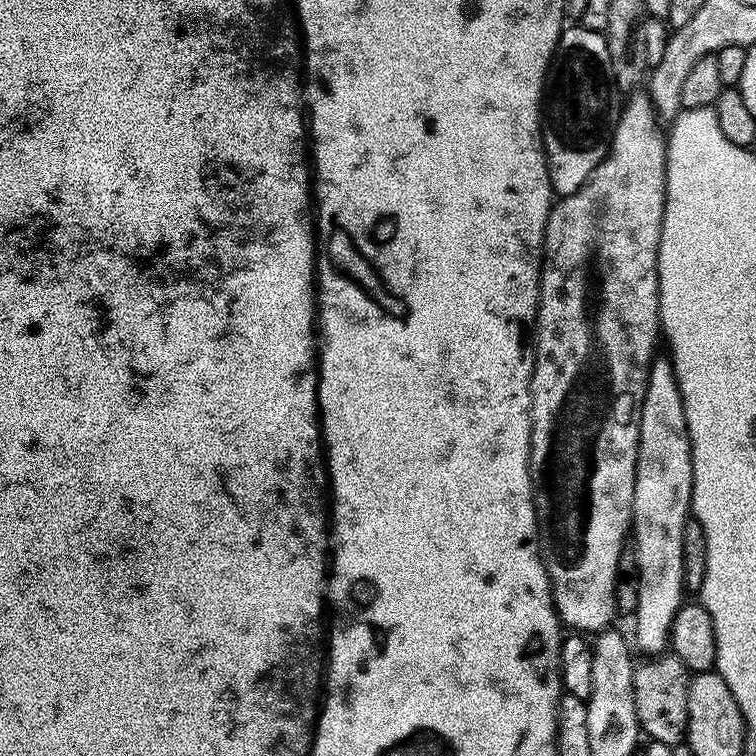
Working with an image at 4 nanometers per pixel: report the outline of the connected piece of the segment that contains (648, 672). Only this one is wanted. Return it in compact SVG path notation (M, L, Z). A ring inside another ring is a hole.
M656 654L639 661L634 670L634 706L643 735L663 744L683 744L688 735L688 686L690 673L682 658Z

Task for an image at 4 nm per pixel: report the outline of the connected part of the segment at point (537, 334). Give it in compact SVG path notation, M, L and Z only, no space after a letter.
M632 94L632 95L629 95L629 96L628 96L628 97L627 97L627 99L625 99L625 100L628 100L628 101L626 101L626 102L625 102L625 104L624 104L624 101L623 101L623 104L622 104L622 107L621 107L621 108L620 108L620 109L619 109L619 112L618 112L618 119L617 119L617 120L616 120L616 121L615 121L615 124L614 124L614 127L613 127L613 129L612 129L612 143L611 143L611 144L609 144L609 146L608 146L608 152L607 152L607 154L605 154L605 155L604 155L604 160L603 160L603 162L602 162L602 163L601 163L601 164L599 164L599 165L598 165L598 166L597 166L597 168L595 168L595 170L593 170L593 172L592 172L592 177L590 177L590 178L589 178L589 180L587 180L587 182L585 182L585 183L584 183L584 185L583 185L583 186L581 186L581 187L580 187L580 188L579 188L579 190L578 190L578 191L576 191L576 193L575 193L575 194L574 194L574 195L573 195L573 196L565 196L565 197L563 197L563 198L560 198L560 199L557 199L557 200L556 200L556 201L555 201L555 203L553 203L553 206L552 206L552 212L551 212L551 214L549 214L549 215L548 215L548 225L547 225L547 226L546 226L546 230L545 230L545 231L544 231L544 255L543 255L543 257L542 257L542 271L541 271L541 274L540 274L540 306L539 306L539 308L537 308L537 309L536 309L536 323L535 323L535 325L534 325L534 363L533 363L533 366L532 366L532 451L531 451L531 453L530 453L530 459L529 459L529 461L528 461L528 470L529 470L529 472L531 472L531 474L532 474L532 500L533 500L533 502L534 502L534 503L536 503L536 526L537 526L537 529L538 529L538 531L539 531L539 534L540 534L540 551L541 551L541 553L542 553L542 555L543 555L543 557L544 557L544 568L545 568L545 570L547 570L547 572L548 572L548 578L549 578L549 580L551 580L551 582L552 582L552 601L554 601L554 602L555 602L555 604L556 604L556 612L557 612L557 614L559 614L559 615L560 615L560 623L561 623L561 625L564 625L564 626L567 626L567 627L568 627L568 624L569 624L569 626L570 626L570 627L572 627L572 628L569 628L569 629L572 629L572 630L575 630L575 631L576 631L576 632L577 632L577 633L580 633L580 634L589 634L589 633L588 633L588 632L592 632L592 633L591 633L591 634L599 634L599 633L601 633L601 632L603 632L603 631L605 631L605 629L607 629L607 628L608 628L608 627L609 627L609 625L611 625L611 624L608 624L608 623L610 623L610 622L611 622L611 620L612 620L612 619L614 619L614 618L615 618L615 619L617 619L617 616L618 616L618 613L617 613L617 610L616 610L616 578L617 578L617 575L618 575L618 573L619 573L619 571L620 571L620 554L621 554L621 552L623 552L623 551L624 551L624 549L625 549L625 547L626 547L626 541L624 541L624 539L626 539L626 538L627 538L627 539L629 539L629 536L630 536L630 529L631 529L631 526L632 526L632 503L633 503L633 502L634 502L634 482L635 482L635 481L636 481L636 459L637 459L637 458L638 458L638 438L639 438L639 437L640 437L640 415L641 415L641 414L642 414L642 402L643 402L643 401L644 401L644 395L645 395L645 394L646 394L646 386L647 386L647 385L648 385L648 371L649 371L649 370L650 370L650 366L651 366L651 365L652 365L652 362L653 362L653 359L654 359L654 357L655 357L655 356L656 356L656 355L657 355L657 352L656 352L656 339L657 339L657 340L658 340L658 341L659 341L659 340L660 340L660 339L661 339L661 336L662 336L662 329L661 329L661 327L660 327L660 275L659 275L659 274L658 274L658 270L657 270L657 269L656 269L656 267L657 267L657 266L658 266L658 250L659 250L659 249L660 249L660 235L661 235L661 234L662 234L662 222L663 222L663 221L664 221L664 195L665 195L665 194L666 194L666 158L667 158L667 157L668 157L668 150L667 150L667 147L666 147L666 136L665 136L665 133L664 133L664 132L663 132L663 131L662 131L662 132L661 132L661 133L660 133L660 124L659 124L659 122L660 122L660 123L661 123L661 121L660 121L660 120L659 120L659 119L658 119L658 113L657 113L657 111L656 111L656 109L655 109L655 108L653 108L653 107L652 107L652 100L651 100L651 98L649 98L649 96L648 96L648 95L646 95L646 94Z

